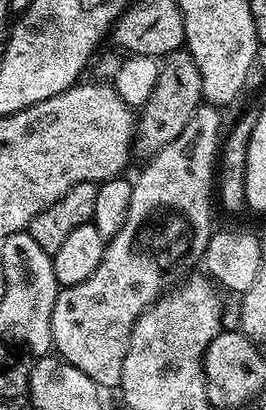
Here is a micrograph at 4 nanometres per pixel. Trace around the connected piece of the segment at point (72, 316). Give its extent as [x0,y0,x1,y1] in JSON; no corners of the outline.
[50,104,222,388]

